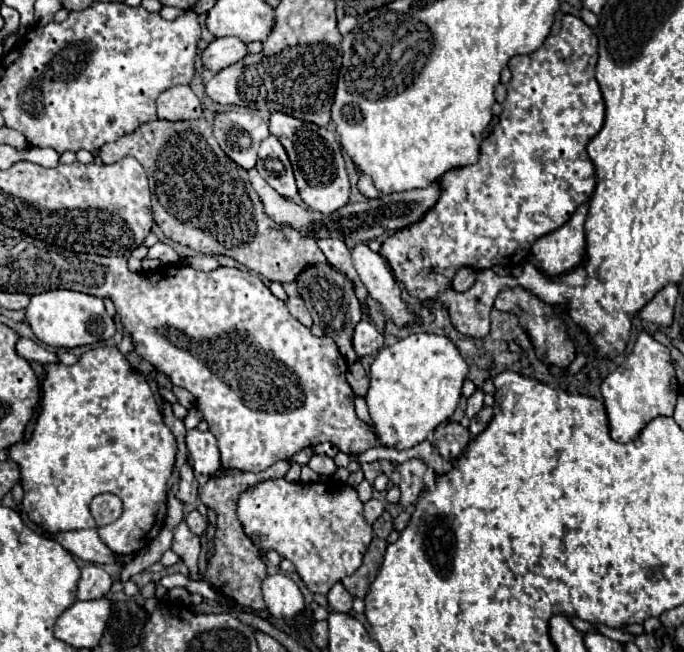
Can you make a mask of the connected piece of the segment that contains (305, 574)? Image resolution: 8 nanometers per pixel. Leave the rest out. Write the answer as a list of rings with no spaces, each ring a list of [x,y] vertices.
[[[268,478],[256,482],[240,494],[236,516],[260,554],[276,550],[282,558],[290,560],[314,594],[326,594],[344,576],[356,572],[372,540],[372,526],[364,520],[356,490],[338,480],[306,484]]]

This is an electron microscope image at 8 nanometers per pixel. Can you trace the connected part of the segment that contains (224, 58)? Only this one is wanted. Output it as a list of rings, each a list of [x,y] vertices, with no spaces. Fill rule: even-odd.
[[[216,38],[212,44],[202,52],[202,64],[208,70],[222,70],[230,64],[236,64],[248,54],[248,44],[240,38]]]

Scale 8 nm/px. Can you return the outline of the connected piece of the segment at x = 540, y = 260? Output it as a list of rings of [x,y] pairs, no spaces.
[[[588,204],[578,206],[574,216],[558,230],[538,238],[530,248],[530,260],[548,274],[564,274],[584,260],[584,218]]]

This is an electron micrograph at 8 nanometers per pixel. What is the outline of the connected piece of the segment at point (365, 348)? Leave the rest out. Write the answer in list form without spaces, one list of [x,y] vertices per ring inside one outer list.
[[[362,320],[354,330],[354,350],[358,356],[376,354],[384,346],[384,336],[374,328],[372,322]]]

